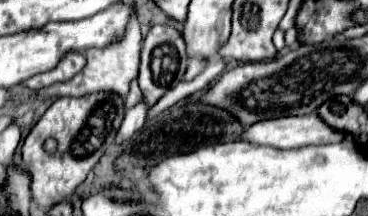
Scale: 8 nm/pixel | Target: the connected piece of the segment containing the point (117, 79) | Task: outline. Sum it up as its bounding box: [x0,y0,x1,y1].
[40,18,142,98]

